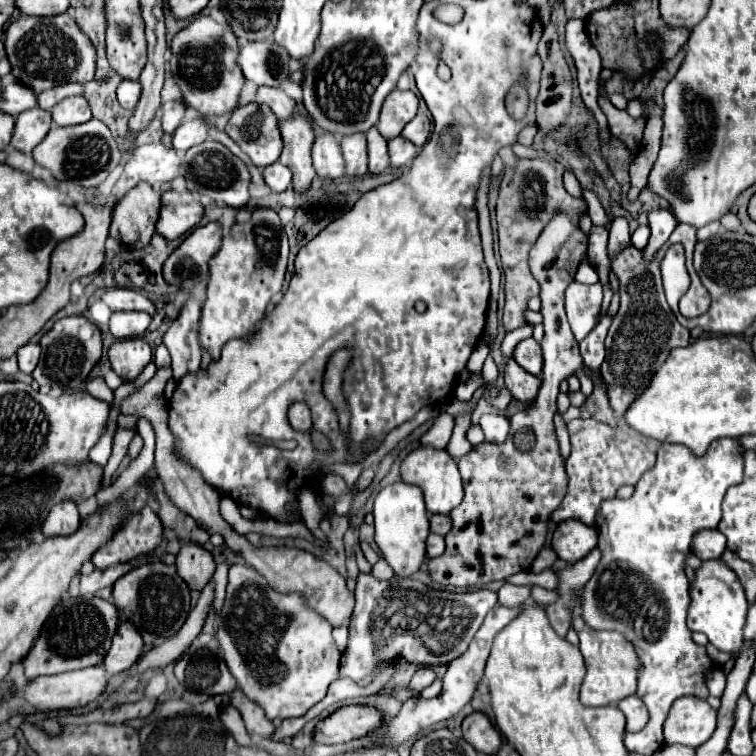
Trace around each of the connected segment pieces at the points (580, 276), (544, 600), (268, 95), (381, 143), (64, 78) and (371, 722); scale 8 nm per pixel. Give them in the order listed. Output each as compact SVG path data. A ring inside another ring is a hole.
M581 263L579 265L579 271L575 275L575 281L585 283L585 285L591 285L591 283L597 283L599 277L597 277L597 271L589 263Z
M533 586L531 597L536 603L548 605L554 603L558 599L557 591L549 591L539 586Z
M259 87L253 101L269 105L279 121L291 117L293 109L295 109L295 101L291 97L287 97L279 87Z
M377 127L367 131L367 151L369 151L369 173L383 173L389 167L387 139L381 137Z
M67 13L53 17L21 15L9 23L5 37L5 51L13 67L13 75L35 93L69 81L87 83L95 75L95 47Z
M347 705L337 709L327 719L319 721L315 727L315 741L325 745L347 743L367 733L375 731L381 725L383 713L375 705Z

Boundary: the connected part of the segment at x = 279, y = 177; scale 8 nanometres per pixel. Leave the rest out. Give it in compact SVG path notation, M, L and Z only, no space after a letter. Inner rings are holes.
M273 163L273 165L265 167L263 177L265 177L265 183L269 185L269 189L275 193L281 193L291 185L291 171L281 163Z

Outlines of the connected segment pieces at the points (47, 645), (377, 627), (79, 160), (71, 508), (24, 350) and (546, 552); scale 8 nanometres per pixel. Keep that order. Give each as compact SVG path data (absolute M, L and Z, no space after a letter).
M93 597L93 599L67 599L59 601L45 625L41 627L41 633L37 641L33 643L29 655L25 657L25 677L35 679L39 675L57 675L65 671L77 671L101 665L107 649L111 647L111 639L115 635L119 621L117 621L117 609L113 603Z
M361 573L357 577L357 589L355 589L355 609L349 623L349 643L341 657L339 677L347 677L353 681L361 681L381 665L407 661L415 667L439 667L449 665L449 661L461 657L465 649L469 647L473 635L481 627L485 615L497 605L497 593L495 591L475 591L475 593L447 593L447 591L435 591L425 587L419 581L413 579L401 579L393 577L393 581L381 581L371 577L369 573Z
M91 119L87 123L71 127L51 127L47 137L33 149L33 159L37 165L49 169L55 179L77 183L83 189L93 189L101 185L121 163L121 151L107 125L99 119Z
M65 501L51 509L45 523L41 525L41 531L45 537L69 537L79 529L79 525L81 525L81 517L77 505Z
M27 343L21 349L17 349L17 359L19 359L19 369L27 375L31 375L31 371L35 369L37 361L39 361L39 345L37 343Z
M545 547L545 549L537 555L537 559L533 561L531 571L533 571L533 573L541 573L543 569L553 567L553 563L555 563L555 561L557 561L557 553L555 553L551 547Z

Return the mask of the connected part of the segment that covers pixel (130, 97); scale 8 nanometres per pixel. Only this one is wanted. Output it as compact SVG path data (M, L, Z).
M121 81L121 85L117 87L117 99L121 103L121 107L125 109L135 109L137 101L141 97L141 85L137 81Z

